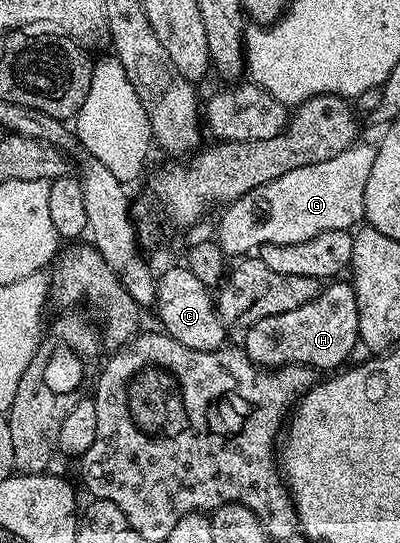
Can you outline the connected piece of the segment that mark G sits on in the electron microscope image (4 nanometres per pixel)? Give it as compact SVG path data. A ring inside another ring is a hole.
M356 143L341 151L341 155L333 155L333 159L325 159L325 163L309 163L309 167L297 167L297 171L289 171L281 175L281 179L273 179L253 192L241 195L241 199L230 202L222 210L219 217L219 234L217 240L223 252L232 258L239 259L244 255L254 254L261 246L271 243L299 243L319 235L321 231L354 230L364 220L365 183L369 183L369 175L373 171L373 159L376 146Z

